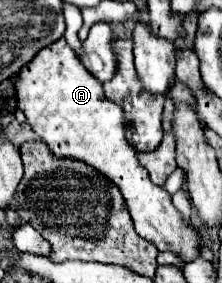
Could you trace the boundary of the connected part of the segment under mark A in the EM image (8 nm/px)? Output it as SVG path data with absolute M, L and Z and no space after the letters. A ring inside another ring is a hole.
M64 38L38 52L38 56L18 72L18 108L26 114L28 124L40 140L48 144L54 156L84 160L120 188L138 236L152 242L158 252L174 252L184 262L200 254L200 234L184 222L172 204L172 196L162 186L152 184L136 158L136 150L128 144L122 108L106 100L102 84L82 66Z

